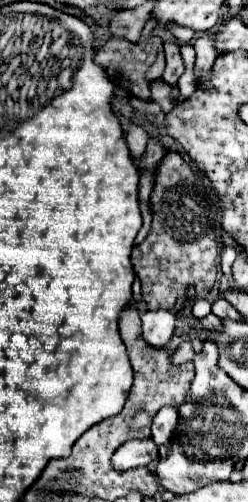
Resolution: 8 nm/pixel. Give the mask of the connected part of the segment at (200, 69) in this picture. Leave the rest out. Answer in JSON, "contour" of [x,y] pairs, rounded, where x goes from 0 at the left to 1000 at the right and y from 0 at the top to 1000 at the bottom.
{"contour":[[[831,66],[815,78],[782,82],[782,98],[790,98],[790,129],[782,129],[782,145],[798,157],[831,153],[839,145],[855,145],[855,125],[879,114],[879,102],[863,98],[863,70]]]}

